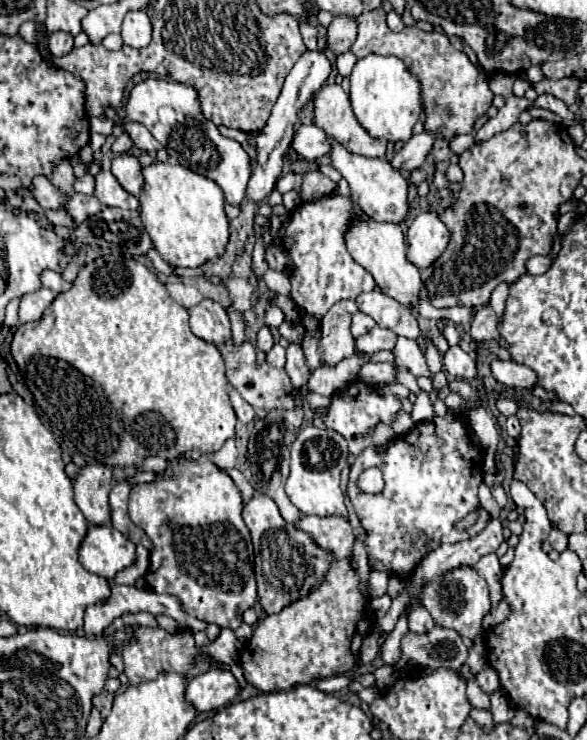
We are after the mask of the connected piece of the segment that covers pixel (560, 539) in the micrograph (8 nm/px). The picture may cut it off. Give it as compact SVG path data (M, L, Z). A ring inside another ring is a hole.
M553 529L551 535L549 535L549 543L555 551L565 551L567 549L567 535L563 535L559 529Z

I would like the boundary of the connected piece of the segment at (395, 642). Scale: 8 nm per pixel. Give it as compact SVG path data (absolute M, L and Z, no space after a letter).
M401 617L395 625L395 629L389 633L389 637L383 639L381 645L381 653L379 657L383 659L383 663L395 667L397 661L401 659L401 637L407 633L407 617Z

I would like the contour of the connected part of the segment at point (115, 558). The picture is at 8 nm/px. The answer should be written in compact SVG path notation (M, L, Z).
M89 523L87 535L81 541L79 561L81 565L105 579L113 579L117 571L129 567L135 559L135 545L113 529L111 523Z

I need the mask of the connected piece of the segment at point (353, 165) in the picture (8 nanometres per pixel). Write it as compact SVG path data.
M331 139L331 153L329 153L329 157L331 157L331 165L349 183L351 197L361 207L363 213L367 213L375 221L389 221L389 223L399 223L399 221L403 221L409 215L409 209L407 209L409 207L407 205L407 181L387 161L353 155L335 139Z

